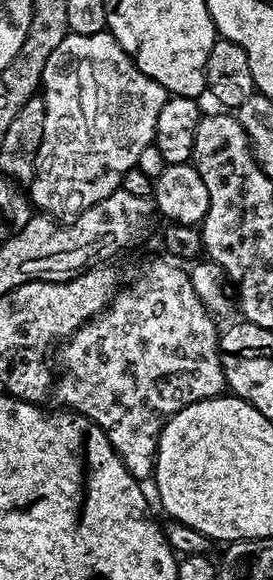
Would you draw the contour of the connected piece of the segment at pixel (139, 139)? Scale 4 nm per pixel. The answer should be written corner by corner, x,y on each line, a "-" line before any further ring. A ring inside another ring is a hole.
109,31
83,36
67,34
64,42
52,50
48,66
44,66
42,88
46,101
46,125
28,195
39,213
51,218
73,218
89,213
92,205
119,191
124,174
137,165
142,151
153,144
156,118
160,118
168,93
137,68

